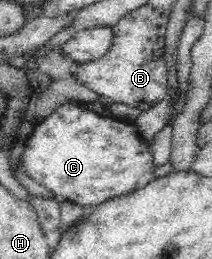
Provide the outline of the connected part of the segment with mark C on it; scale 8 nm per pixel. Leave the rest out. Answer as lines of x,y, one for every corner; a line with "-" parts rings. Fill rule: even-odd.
63,104
31,132
25,140
21,166
54,196
93,208
139,188
154,169
153,156
133,122
99,115
78,104

